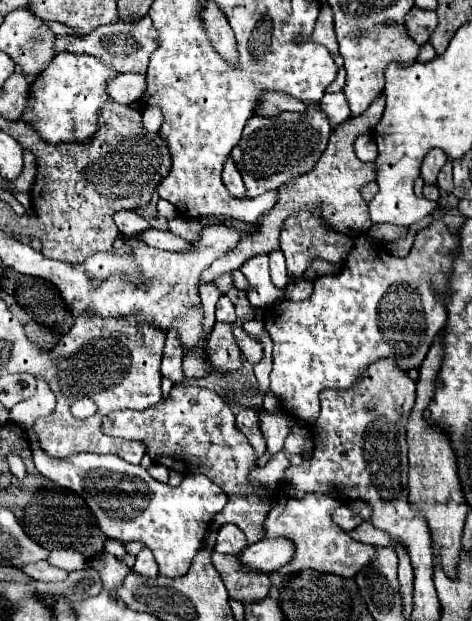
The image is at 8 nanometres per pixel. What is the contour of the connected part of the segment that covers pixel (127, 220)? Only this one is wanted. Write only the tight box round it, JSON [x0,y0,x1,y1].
[114,211,150,237]

